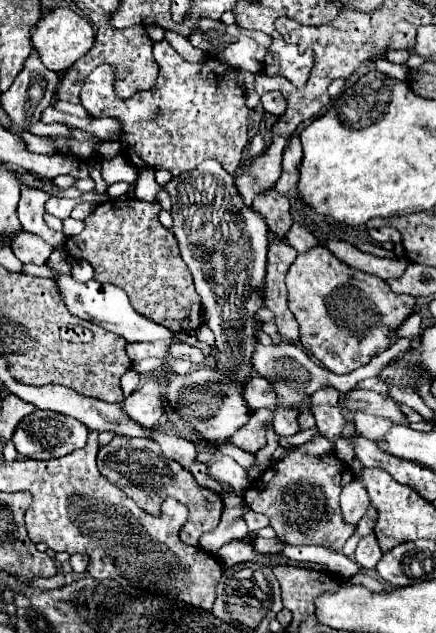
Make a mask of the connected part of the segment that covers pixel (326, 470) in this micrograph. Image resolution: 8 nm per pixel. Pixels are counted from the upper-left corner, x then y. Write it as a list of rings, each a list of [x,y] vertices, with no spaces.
[[[293,448],[287,458],[273,462],[245,492],[245,504],[259,514],[265,514],[269,518],[269,526],[277,532],[279,540],[285,544],[321,544],[331,550],[339,550],[347,538],[353,536],[355,524],[349,524],[341,516],[339,508],[339,492],[343,484],[353,480],[353,472],[347,464],[343,464],[337,456],[301,456],[305,454],[303,448]]]

